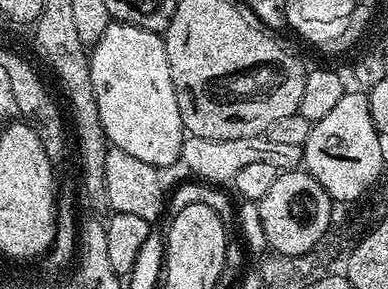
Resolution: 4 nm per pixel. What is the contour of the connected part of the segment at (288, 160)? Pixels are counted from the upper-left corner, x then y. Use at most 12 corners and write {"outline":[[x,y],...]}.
{"outline":[[265,134],[211,141],[189,135],[180,162],[190,176],[232,184],[235,173],[263,161],[302,166],[303,148]]}

